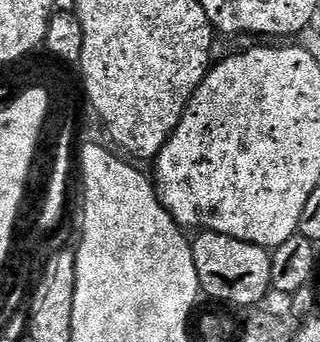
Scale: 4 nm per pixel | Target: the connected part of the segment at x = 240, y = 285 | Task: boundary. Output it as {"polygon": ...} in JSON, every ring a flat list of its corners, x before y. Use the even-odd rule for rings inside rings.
{"polygon":[[200,232,191,239,192,243,192,255,194,256,194,268,198,272,198,280,200,281,200,289,205,295,209,294,216,302,229,302,232,306,252,306,248,308,256,308,261,305,260,302,267,294,270,294,272,290,272,254,269,253,265,247,255,246,249,242,243,242,242,240,234,240,230,236,222,236,221,234,209,234,207,232]]}

